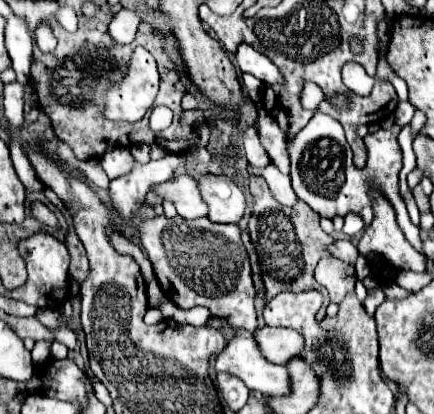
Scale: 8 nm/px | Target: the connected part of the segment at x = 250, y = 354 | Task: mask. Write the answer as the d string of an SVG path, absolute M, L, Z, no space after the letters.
M236 335L232 337L226 347L222 349L222 353L214 359L214 369L216 373L228 373L232 377L238 377L244 381L244 385L248 389L260 391L264 397L278 397L278 395L286 395L290 389L290 379L286 373L286 367L282 365L274 365L270 361L266 361L260 353L258 347L254 347L254 339L252 337L244 337L244 335Z

